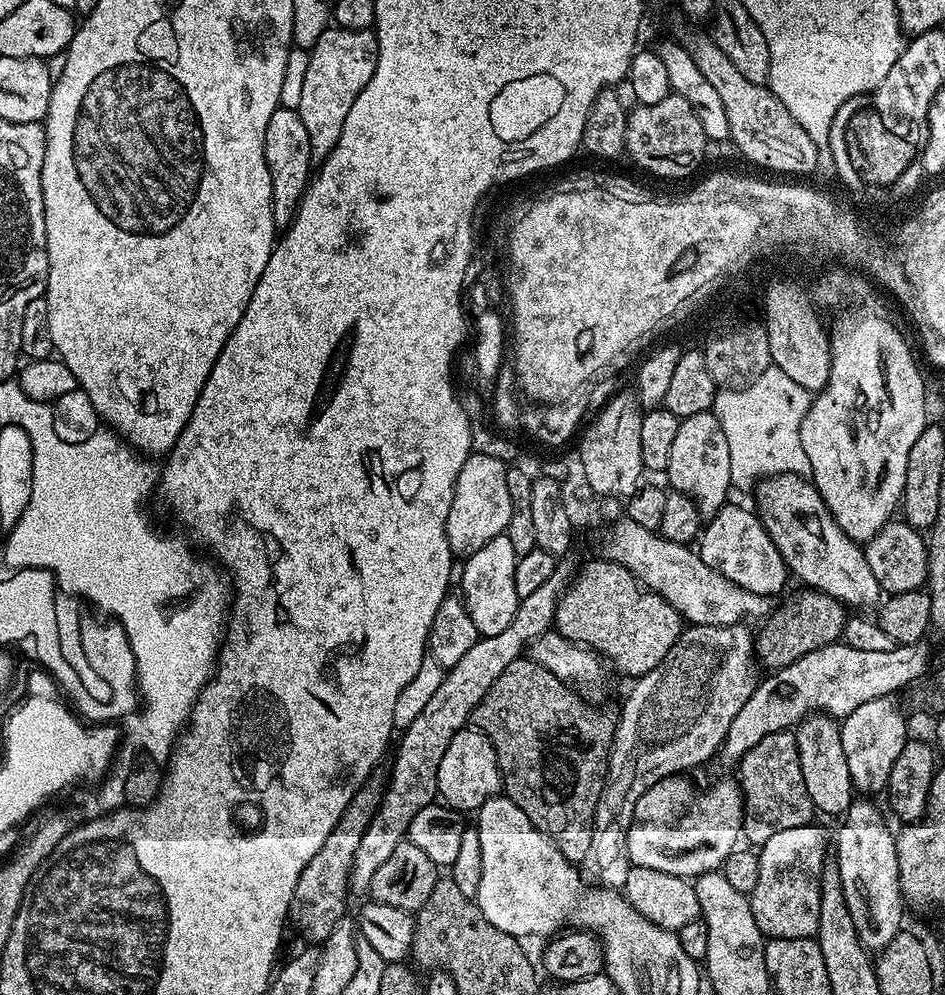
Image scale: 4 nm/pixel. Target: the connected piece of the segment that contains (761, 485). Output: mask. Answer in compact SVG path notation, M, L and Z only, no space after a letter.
M795 475L766 476L756 484L755 494L755 511L770 534L778 554L784 559L785 567L795 579L797 576L802 583L809 584L809 589L824 592L852 610L868 610L864 608L881 603L882 590L878 586L878 578L874 578L874 573L870 571L870 562L866 562L863 547L851 540L838 526L838 522L834 522L826 502L811 479Z

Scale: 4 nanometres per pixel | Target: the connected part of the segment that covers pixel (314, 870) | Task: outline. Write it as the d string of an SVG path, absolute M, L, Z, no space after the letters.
M369 782L358 790L358 794L354 794L354 798L350 798L338 826L330 830L330 838L322 842L322 850L310 858L306 870L302 870L302 878L298 878L298 886L294 886L292 900L288 903L290 924L308 939L309 945L323 945L338 922L345 919L344 907L348 904L348 896L350 897L348 879L352 873L354 854L358 850L358 842L362 842L362 834L366 834L376 808L380 805L381 795L381 785Z

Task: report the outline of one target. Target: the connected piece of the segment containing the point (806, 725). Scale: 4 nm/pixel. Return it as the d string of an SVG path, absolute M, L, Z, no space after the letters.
M812 714L795 729L798 746L799 766L805 779L807 793L810 794L813 807L832 816L843 815L854 799L852 779L846 754L843 753L839 723L823 714Z

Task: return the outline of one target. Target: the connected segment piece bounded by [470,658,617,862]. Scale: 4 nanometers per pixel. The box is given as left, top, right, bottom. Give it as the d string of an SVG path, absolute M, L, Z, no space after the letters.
M519 658L499 675L470 717L471 723L484 732L494 746L503 795L512 799L522 814L530 818L532 825L573 862L582 862L590 850L592 819L596 817L596 807L604 789L608 752L612 748L612 736L616 733L615 715L591 712L588 708L591 707L581 703L577 693L550 670L538 666L533 660Z

